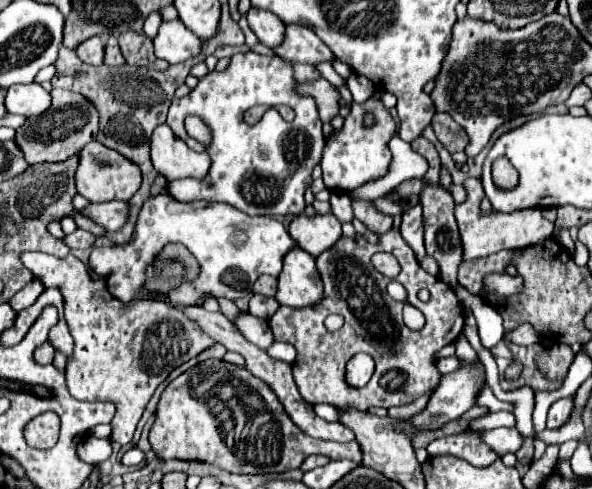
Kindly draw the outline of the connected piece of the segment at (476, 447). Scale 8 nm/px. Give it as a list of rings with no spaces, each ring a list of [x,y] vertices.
[[[467,433],[435,439],[433,443],[429,443],[427,453],[429,457],[455,455],[469,461],[475,467],[489,467],[499,457],[497,453],[493,453],[493,449],[481,443],[481,435],[467,435]]]

